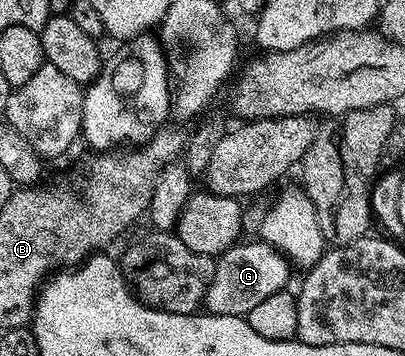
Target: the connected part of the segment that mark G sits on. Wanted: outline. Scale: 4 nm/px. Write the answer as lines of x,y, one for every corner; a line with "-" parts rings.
255,240
252,243
239,242
217,258
215,275
205,297
207,312
244,317
255,304
262,303
268,295
281,292
287,286
292,267
286,256
269,243

